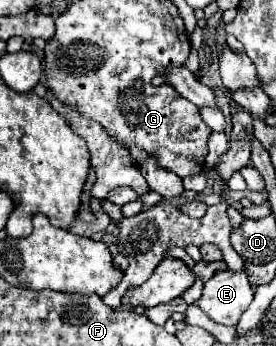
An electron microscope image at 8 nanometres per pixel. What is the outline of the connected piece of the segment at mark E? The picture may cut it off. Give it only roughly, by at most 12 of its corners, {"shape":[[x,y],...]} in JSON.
{"shape":[[215,272],[195,302],[235,326],[253,300],[245,272]]}

